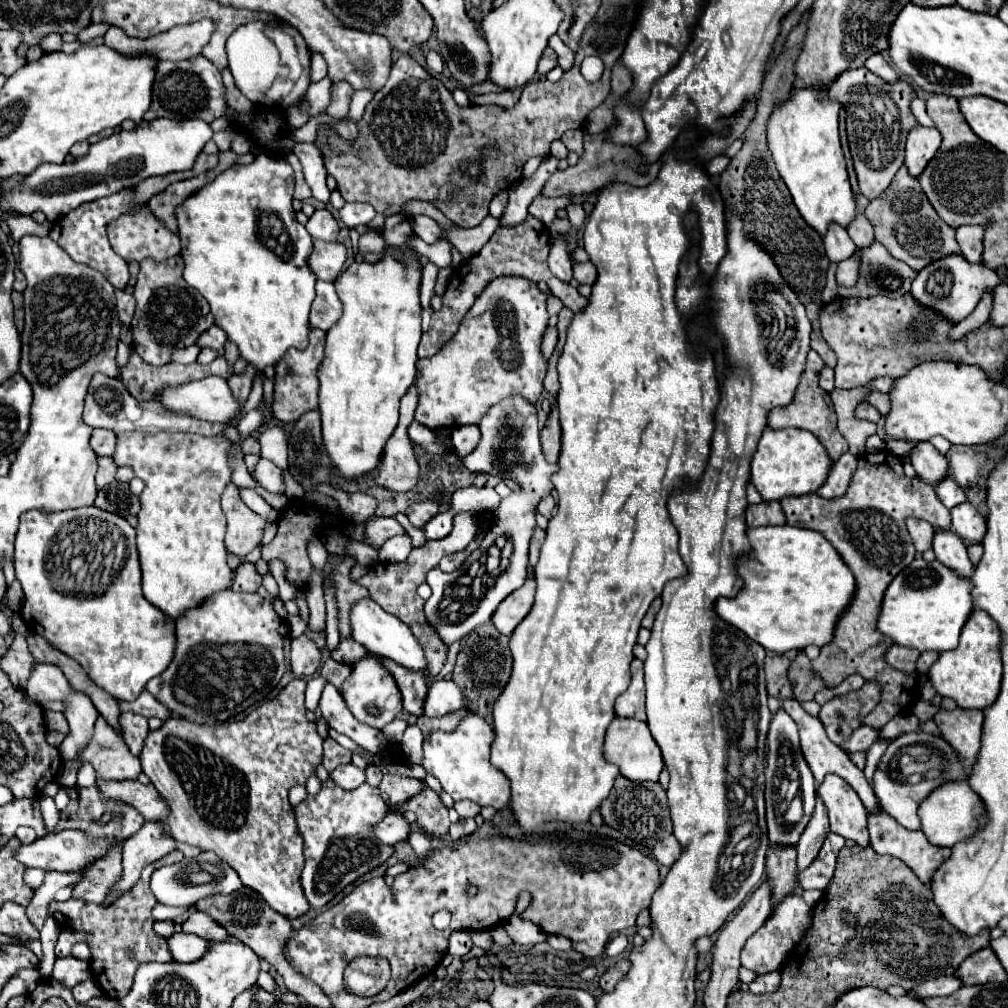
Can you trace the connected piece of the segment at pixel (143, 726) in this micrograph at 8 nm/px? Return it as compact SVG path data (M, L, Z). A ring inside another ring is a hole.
M124 712L120 716L120 724L122 724L122 730L124 730L124 742L126 746L130 748L130 752L140 758L140 752L144 748L144 740L148 736L148 720L140 714L134 714L134 712Z

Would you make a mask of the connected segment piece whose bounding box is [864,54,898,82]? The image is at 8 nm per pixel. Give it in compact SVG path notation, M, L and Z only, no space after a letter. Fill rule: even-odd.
M872 54L872 58L868 58L864 66L866 66L868 70L872 70L874 74L878 74L880 78L884 78L886 82L896 82L896 80L898 80L896 70L888 64L888 60L886 60L882 54Z

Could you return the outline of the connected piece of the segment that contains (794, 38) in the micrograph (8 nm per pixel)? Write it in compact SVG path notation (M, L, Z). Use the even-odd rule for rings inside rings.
M808 14L802 16L800 24L788 34L782 52L778 54L778 58L774 60L774 64L770 66L766 80L764 80L764 90L762 96L758 100L758 110L754 120L750 122L750 126L746 128L746 132L742 134L742 142L744 146L740 148L740 152L730 160L728 168L722 172L720 176L720 184L718 190L724 198L724 202L728 206L736 206L738 216L744 222L744 230L756 238L756 242L760 242L776 260L780 274L784 276L784 280L790 284L790 288L798 294L798 298L802 300L802 304L806 306L808 318L812 320L812 350L816 350L820 354L820 358L826 362L826 366L834 368L836 366L836 354L828 348L828 344L824 342L820 328L816 326L816 318L818 312L822 308L822 288L826 284L826 270L828 270L828 258L824 254L824 244L822 238L808 228L808 224L804 224L804 220L800 218L790 192L786 188L786 184L782 182L772 154L768 150L768 142L766 142L766 126L768 126L768 118L774 112L774 108L778 106L778 102L784 102L788 98L788 92L792 88L794 82L794 64L796 58L800 54L800 46L802 46L802 38L806 34L806 20Z

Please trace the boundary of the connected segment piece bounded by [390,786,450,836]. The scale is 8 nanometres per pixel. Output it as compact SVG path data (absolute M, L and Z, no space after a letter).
M428 786L424 788L422 794L414 796L412 800L408 800L406 804L394 806L390 808L392 812L406 812L412 810L418 818L420 828L430 834L430 836L444 836L450 828L450 820L448 820L448 808L440 802L438 794L432 792Z

